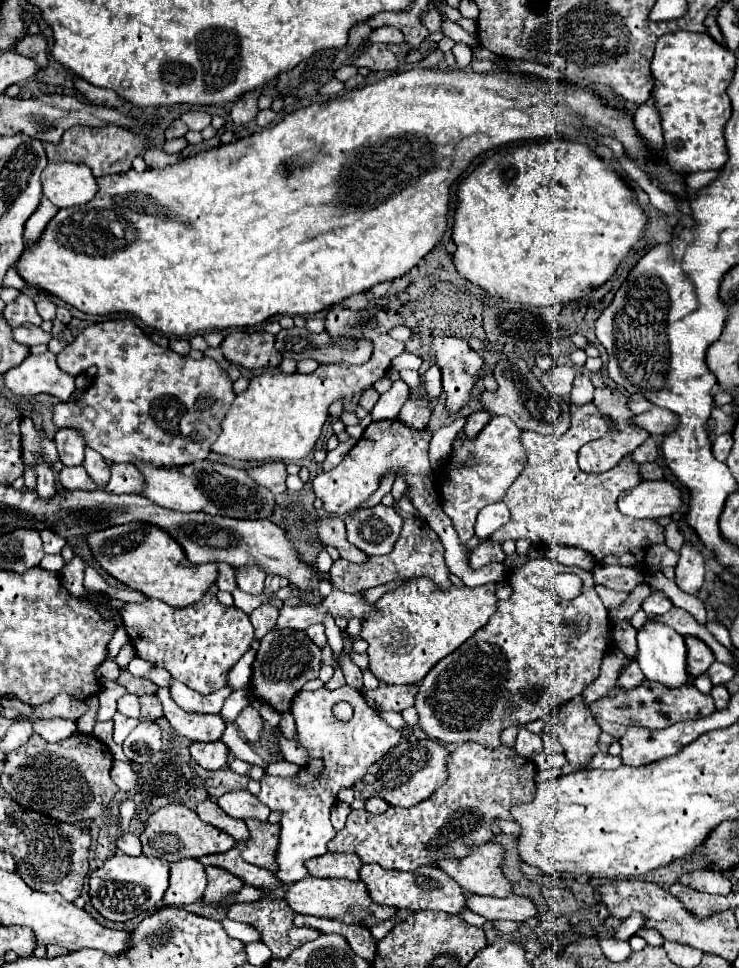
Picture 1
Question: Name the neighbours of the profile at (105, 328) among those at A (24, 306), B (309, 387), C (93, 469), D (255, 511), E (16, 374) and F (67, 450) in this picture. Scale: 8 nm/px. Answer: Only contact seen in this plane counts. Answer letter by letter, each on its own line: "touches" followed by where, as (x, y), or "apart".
A: apart
B: touches (221, 424)
C: touches (98, 452)
D: touches (168, 466)
E: touches (62, 369)
F: touches (79, 431)

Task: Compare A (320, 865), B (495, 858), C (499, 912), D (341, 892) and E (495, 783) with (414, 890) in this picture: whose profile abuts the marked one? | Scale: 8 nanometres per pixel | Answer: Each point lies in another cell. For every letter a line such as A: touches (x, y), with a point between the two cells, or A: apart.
A: touches (359, 871)
B: touches (451, 877)
C: touches (465, 900)
D: touches (373, 899)
E: touches (398, 869)

